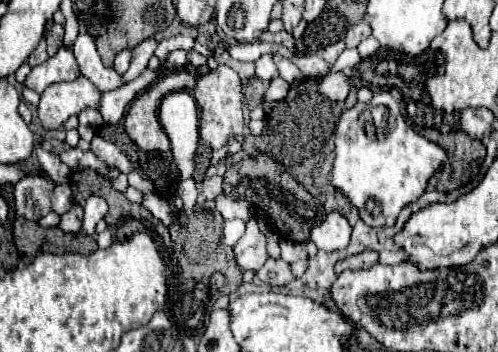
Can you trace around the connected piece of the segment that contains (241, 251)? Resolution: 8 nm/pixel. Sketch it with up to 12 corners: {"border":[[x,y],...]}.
{"border":[[266,235],[242,237],[236,247],[240,269],[258,271],[268,259]]}

